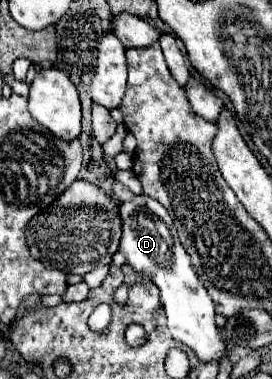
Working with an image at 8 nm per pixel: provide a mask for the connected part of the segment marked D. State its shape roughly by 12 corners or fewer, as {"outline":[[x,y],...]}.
{"outline":[[121,202],[119,250],[199,360],[227,346],[169,212]]}

